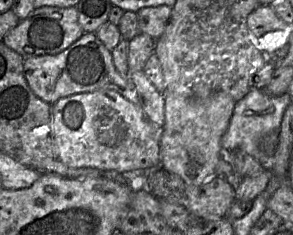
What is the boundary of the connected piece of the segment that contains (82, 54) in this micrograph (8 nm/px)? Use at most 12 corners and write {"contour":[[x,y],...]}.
{"contour":[[95,33],[61,53],[25,59],[32,92],[51,105],[116,91],[140,105]]}

